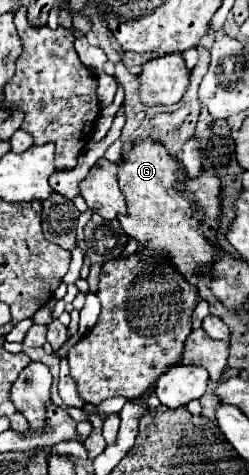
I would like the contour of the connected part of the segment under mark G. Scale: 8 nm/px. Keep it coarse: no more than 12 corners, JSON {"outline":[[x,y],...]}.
{"outline":[[160,141],[118,163],[124,233],[184,279],[212,273],[222,181]]}

